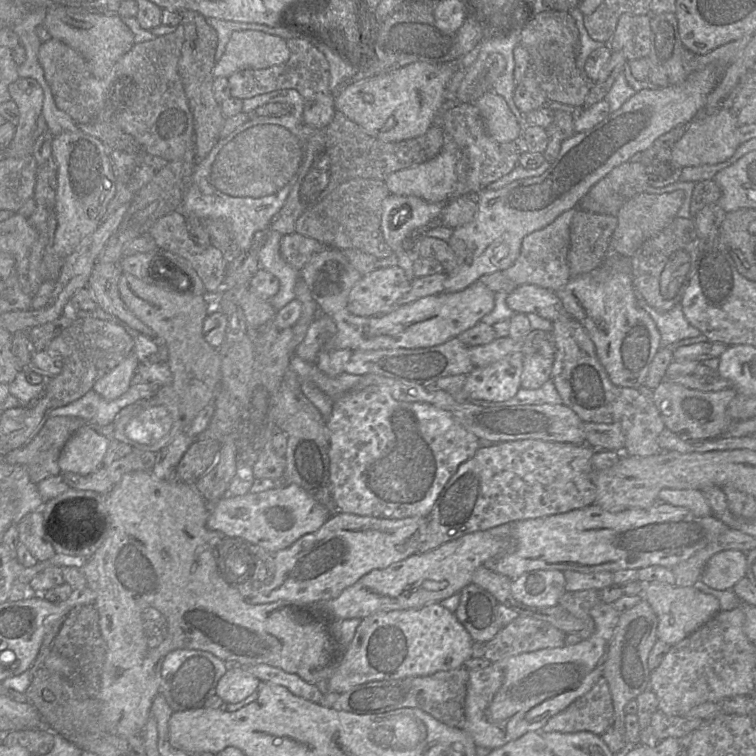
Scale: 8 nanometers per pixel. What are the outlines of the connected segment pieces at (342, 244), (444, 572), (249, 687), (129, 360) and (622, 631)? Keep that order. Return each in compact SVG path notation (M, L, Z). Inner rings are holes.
M354 178L328 194L320 203L303 213L295 224L295 233L310 237L327 248L358 249L379 259L394 252L381 231L382 202L390 195L383 180Z
M488 530L484 531L476 531L467 535L464 535L458 539L455 539L453 541L447 542L433 550L430 550L425 553L415 553L408 558L398 561L396 563L391 564L387 568L384 569L374 569L370 571L369 573L362 576L358 581L356 581L353 585L347 587L342 591L342 593L334 599L327 600L325 602L304 602L304 603L323 603L324 608L327 609L329 614L335 619L335 620L343 620L343 619L350 619L350 618L365 618L369 615L375 614L377 612L384 612L384 611L392 611L392 610L406 610L406 609L413 609L413 608L421 608L427 604L431 603L439 603L440 601L449 598L450 596L454 595L455 593L460 592L465 586L472 583L472 575L474 571L481 565L483 565L487 560L495 557L509 545L509 543L512 543L512 539L503 539L503 538L497 538L493 536Z
M229 665L217 683L216 695L227 704L237 703L251 695L259 683L259 679L244 672L237 665Z
M131 352L120 364L100 378L92 389L104 399L117 399L128 391L139 363L136 355Z
M645 598L629 610L620 614L619 622L615 628L610 643L608 657L603 668L603 677L606 679L611 693L614 721L613 729L623 743L623 752L630 747L625 735L625 712L626 704L635 700L643 691L649 688L650 673L648 668L649 653L657 641L658 618L656 613Z

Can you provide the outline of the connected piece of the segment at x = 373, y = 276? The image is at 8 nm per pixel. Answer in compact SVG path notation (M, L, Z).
M398 265L378 268L362 276L352 287L347 310L362 317L378 315L402 298L410 283Z

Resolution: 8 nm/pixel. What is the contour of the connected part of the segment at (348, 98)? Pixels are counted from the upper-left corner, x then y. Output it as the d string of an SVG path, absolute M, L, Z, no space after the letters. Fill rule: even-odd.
M415 62L395 71L353 81L335 95L335 109L368 135L400 142L424 135L444 102L444 91L456 64Z

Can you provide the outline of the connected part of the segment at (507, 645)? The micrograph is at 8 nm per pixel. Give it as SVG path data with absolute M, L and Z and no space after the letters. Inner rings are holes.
M519 615L485 643L483 658L491 663L522 653L565 646L566 635L548 622Z

